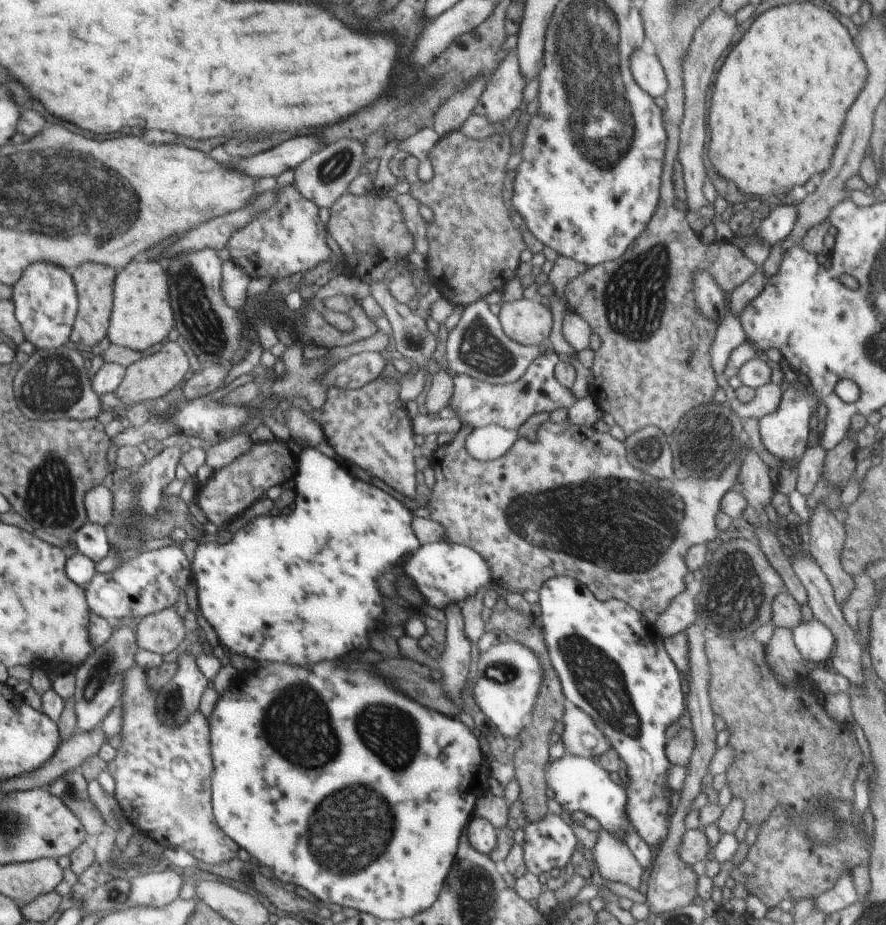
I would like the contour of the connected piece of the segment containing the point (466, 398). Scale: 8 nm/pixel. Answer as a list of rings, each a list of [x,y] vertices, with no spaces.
[[[547,346],[547,352],[534,360],[527,371],[515,383],[490,384],[478,381],[470,375],[456,375],[453,377],[453,393],[449,406],[458,414],[460,428],[479,429],[486,425],[498,425],[498,428],[510,429],[518,432],[526,420],[540,412],[553,412],[556,409],[569,410],[576,404],[577,399],[570,388],[566,388],[556,380],[554,369],[560,362],[556,350]]]

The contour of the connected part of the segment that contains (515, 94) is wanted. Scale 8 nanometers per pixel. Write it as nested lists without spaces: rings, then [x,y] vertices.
[[[510,51],[496,67],[476,106],[470,112],[471,116],[487,116],[493,123],[508,121],[511,115],[523,108],[524,88],[527,84],[517,53]]]

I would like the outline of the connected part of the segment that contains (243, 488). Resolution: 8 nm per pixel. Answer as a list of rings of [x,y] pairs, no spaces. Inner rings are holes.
[[[252,442],[251,449],[243,457],[215,470],[206,484],[199,486],[195,500],[205,512],[207,520],[222,528],[237,519],[258,500],[265,498],[267,489],[271,486],[281,485],[294,478],[297,466],[298,459],[290,455],[284,442]]]

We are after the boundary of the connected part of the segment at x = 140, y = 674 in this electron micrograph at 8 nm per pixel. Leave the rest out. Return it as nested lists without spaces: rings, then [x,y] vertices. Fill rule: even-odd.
[[[132,665],[123,672],[123,691],[118,706],[122,709],[121,747],[109,765],[108,772],[115,780],[115,796],[125,818],[141,833],[156,840],[165,848],[180,846],[198,861],[219,865],[238,857],[240,847],[218,826],[210,804],[213,758],[209,740],[209,720],[202,712],[194,711],[179,725],[164,725],[157,715],[159,697],[147,681],[147,672],[140,665]]]

